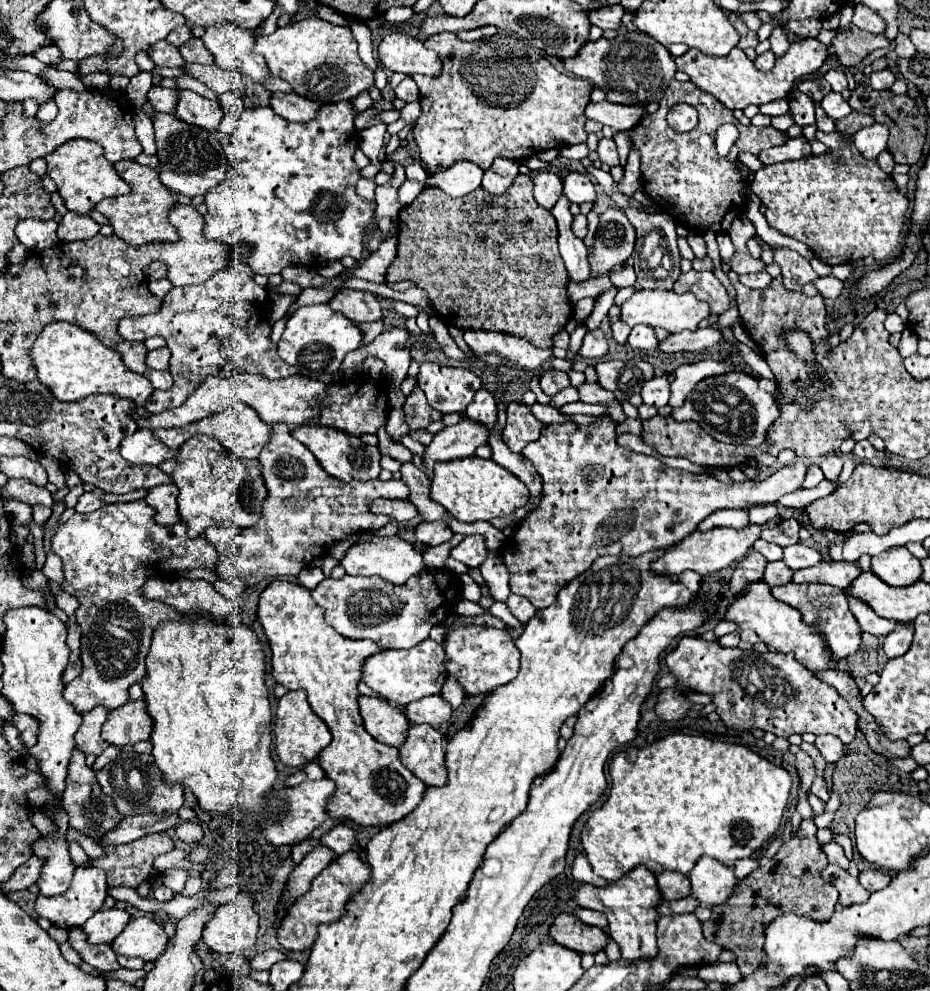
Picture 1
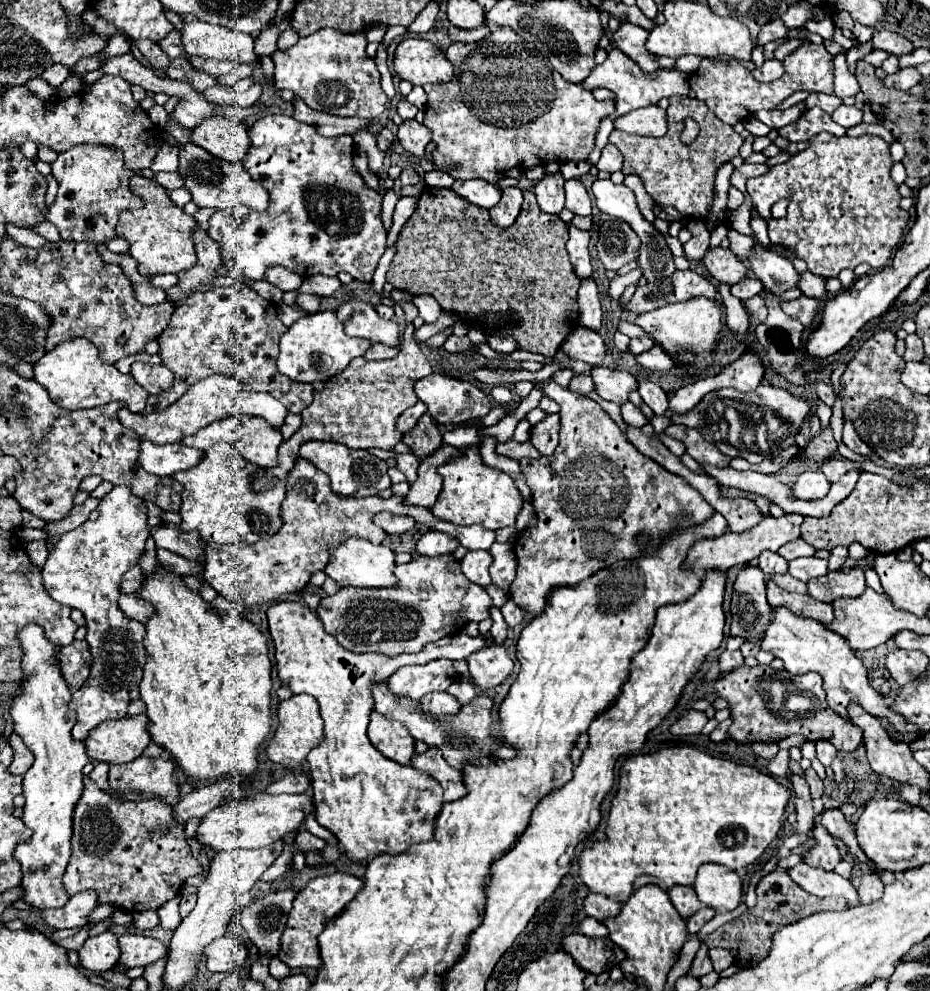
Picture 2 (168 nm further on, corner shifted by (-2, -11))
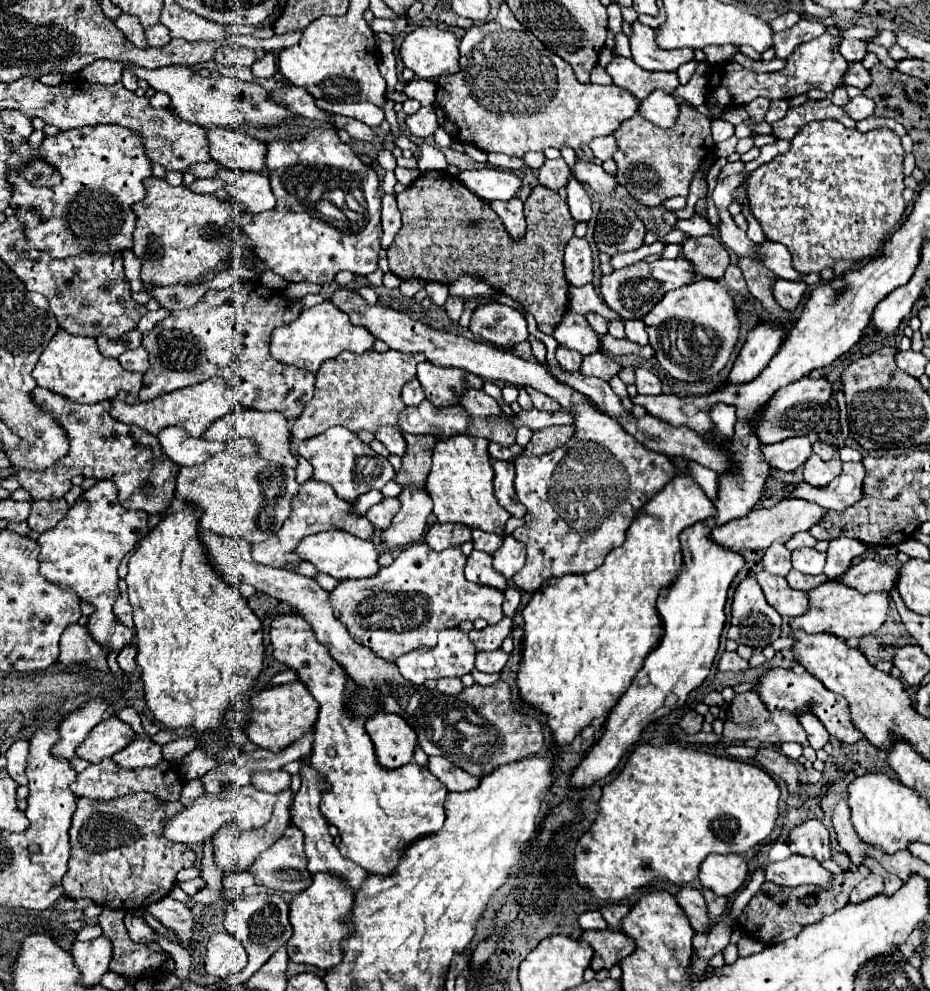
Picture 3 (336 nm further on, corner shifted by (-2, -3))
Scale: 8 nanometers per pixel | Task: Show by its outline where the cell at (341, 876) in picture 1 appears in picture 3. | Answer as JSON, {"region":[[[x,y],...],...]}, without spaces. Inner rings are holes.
{"region":[[[313,874],[313,884],[305,892],[295,894],[289,904],[289,920],[293,924],[293,936],[287,942],[289,958],[299,964],[317,966],[321,970],[327,970],[327,968],[333,968],[335,964],[339,964],[343,960],[341,942],[351,934],[351,924],[345,922],[351,914],[351,908],[353,908],[353,890],[349,890],[341,882],[341,878],[337,878],[333,874]]]}

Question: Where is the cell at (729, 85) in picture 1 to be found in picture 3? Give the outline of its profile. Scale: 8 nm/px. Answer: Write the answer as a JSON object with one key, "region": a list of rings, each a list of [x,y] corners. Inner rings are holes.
{"region":[[[821,34],[819,38],[811,42],[803,42],[795,48],[795,52],[787,58],[787,66],[773,74],[757,74],[753,70],[743,68],[735,62],[717,64],[709,70],[709,92],[707,92],[707,106],[719,118],[725,108],[729,106],[743,106],[759,96],[775,100],[775,98],[793,98],[799,94],[807,94],[813,88],[819,88],[827,94],[835,90],[835,84],[841,80],[841,76],[847,72],[849,64],[847,60],[837,52],[837,46],[841,44],[841,38],[835,34]]]}

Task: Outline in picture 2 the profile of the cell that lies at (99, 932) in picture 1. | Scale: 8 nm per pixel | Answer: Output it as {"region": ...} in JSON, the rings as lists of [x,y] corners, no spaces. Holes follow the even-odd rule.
{"region":[[[105,930],[103,934],[91,936],[79,948],[79,962],[83,968],[93,970],[95,974],[111,970],[119,960],[119,938]]]}

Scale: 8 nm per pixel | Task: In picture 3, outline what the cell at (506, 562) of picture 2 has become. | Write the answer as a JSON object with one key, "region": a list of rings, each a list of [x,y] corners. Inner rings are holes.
{"region":[[[513,536],[503,538],[501,548],[493,554],[493,566],[507,578],[511,580],[511,576],[515,572],[519,572],[525,564],[525,544],[521,544],[519,540],[515,540]]]}

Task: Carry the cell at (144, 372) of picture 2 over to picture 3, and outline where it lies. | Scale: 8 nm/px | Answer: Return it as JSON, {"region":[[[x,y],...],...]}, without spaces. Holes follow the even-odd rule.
{"region":[[[139,346],[137,350],[127,350],[123,352],[119,358],[123,368],[127,368],[129,372],[145,372],[149,368],[149,360],[147,360],[147,352],[143,346]]]}

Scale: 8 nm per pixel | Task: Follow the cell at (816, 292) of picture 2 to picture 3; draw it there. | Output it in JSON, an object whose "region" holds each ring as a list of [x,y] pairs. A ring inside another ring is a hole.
{"region":[[[763,242],[757,248],[761,264],[765,268],[769,268],[771,272],[775,272],[777,278],[785,278],[785,280],[799,280],[799,272],[793,270],[791,266],[791,254],[783,244],[777,242]]]}

